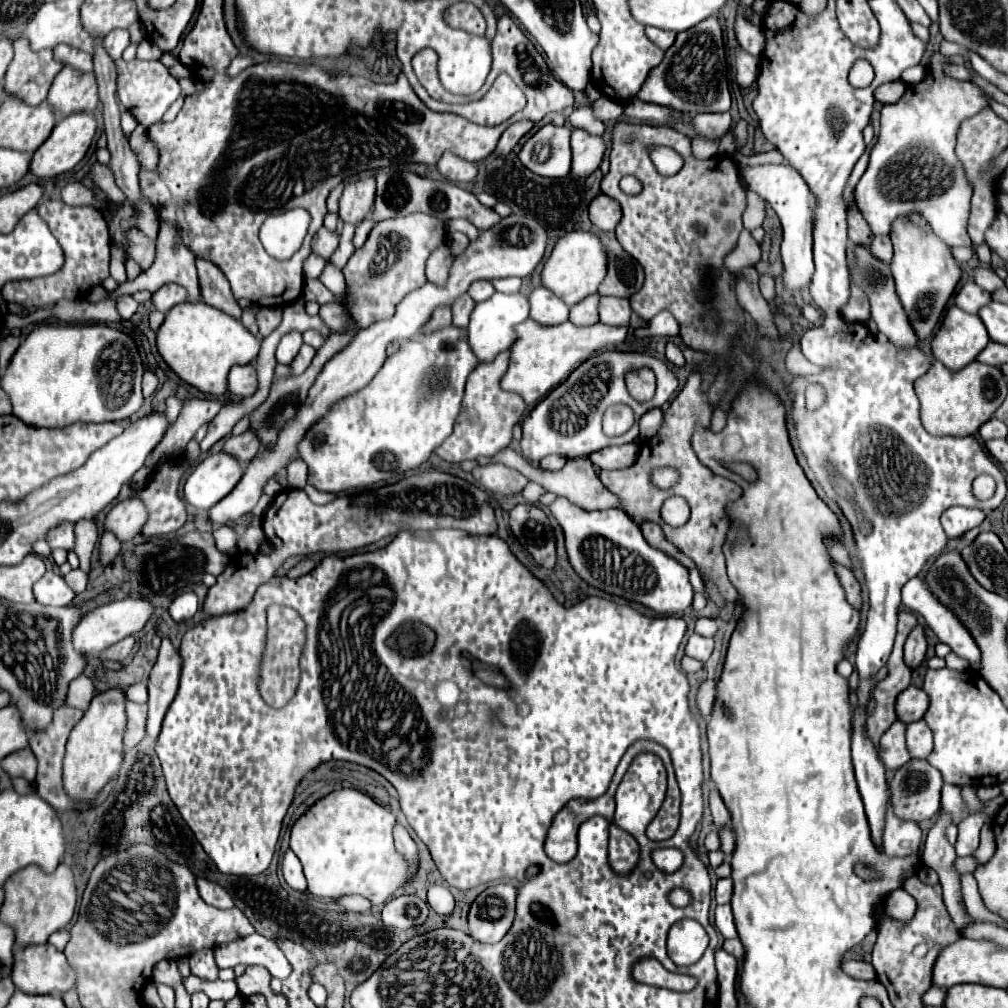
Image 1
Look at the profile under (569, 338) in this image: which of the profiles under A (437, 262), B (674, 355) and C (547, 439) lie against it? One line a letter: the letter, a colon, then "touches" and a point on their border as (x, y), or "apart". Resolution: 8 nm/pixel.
A: apart
B: apart
C: touches (570, 374)

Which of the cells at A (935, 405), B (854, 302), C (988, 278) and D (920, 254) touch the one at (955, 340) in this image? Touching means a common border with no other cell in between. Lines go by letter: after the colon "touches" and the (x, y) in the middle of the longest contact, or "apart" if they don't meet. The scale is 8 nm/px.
A: touches (951, 368)
B: apart
C: apart
D: touches (936, 329)

